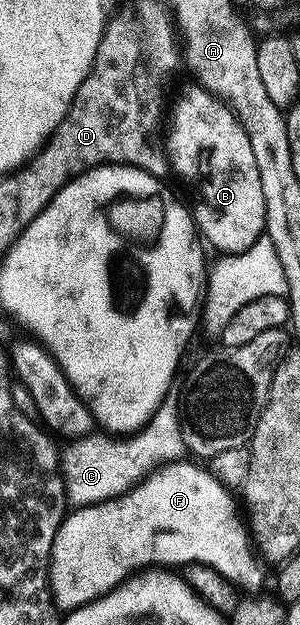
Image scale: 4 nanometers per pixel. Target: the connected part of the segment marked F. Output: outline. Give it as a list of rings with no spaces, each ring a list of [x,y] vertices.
[[[177,460],[175,462],[169,462],[168,465],[153,470],[147,478],[141,478],[131,490],[128,490],[125,494],[118,495],[116,498],[111,498],[105,502],[99,502],[93,506],[81,506],[73,509],[71,511],[73,514],[70,515],[64,523],[61,521],[59,525],[57,525],[56,535],[52,541],[52,549],[50,551],[50,557],[52,557],[52,566],[50,565],[50,589],[53,595],[60,596],[60,593],[65,589],[65,596],[72,598],[76,594],[76,590],[72,586],[108,586],[107,588],[122,586],[137,572],[147,571],[144,570],[147,566],[154,566],[150,568],[176,568],[172,566],[180,566],[179,568],[184,568],[189,564],[209,566],[214,572],[220,574],[225,581],[231,583],[233,587],[239,588],[241,591],[243,591],[242,589],[248,590],[244,592],[259,591],[256,589],[258,589],[264,582],[264,570],[260,567],[260,562],[256,559],[255,552],[252,551],[253,539],[250,537],[249,527],[246,525],[242,514],[242,519],[240,519],[240,514],[236,511],[236,502],[232,499],[233,491],[225,486],[223,482],[217,480],[211,472],[205,469],[205,467],[203,470],[202,467],[195,466],[195,464],[200,465],[195,461],[192,461],[193,463],[184,461],[185,460]]]

